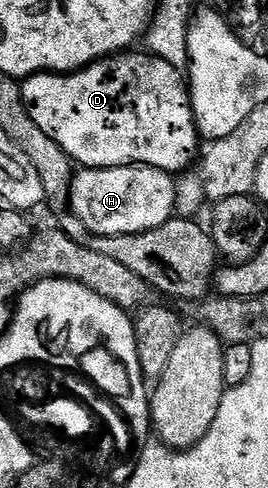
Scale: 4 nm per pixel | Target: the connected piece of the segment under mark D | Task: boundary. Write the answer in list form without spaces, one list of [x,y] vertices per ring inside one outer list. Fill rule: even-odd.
[[[127,50],[120,52],[116,56],[107,56],[104,60],[98,60],[95,64],[90,64],[86,68],[80,68],[76,72],[65,74],[55,74],[52,72],[39,72],[35,75],[25,77],[21,81],[22,105],[28,110],[32,122],[52,138],[52,142],[59,144],[66,153],[70,155],[71,161],[82,168],[110,168],[128,167],[130,165],[146,165],[156,167],[171,174],[181,174],[195,163],[200,152],[200,137],[198,134],[198,124],[194,121],[194,111],[190,105],[190,90],[183,73],[176,66],[164,62],[164,58],[152,56],[142,50]]]

